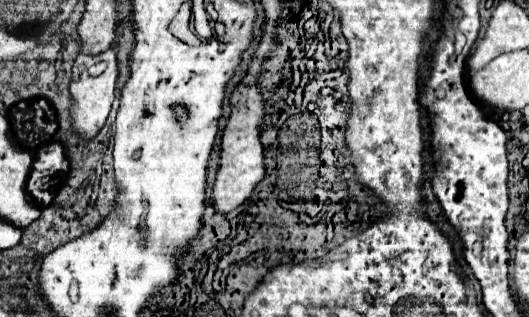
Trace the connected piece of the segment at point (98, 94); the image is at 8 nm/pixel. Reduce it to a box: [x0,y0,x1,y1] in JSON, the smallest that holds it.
[70,50,118,142]

